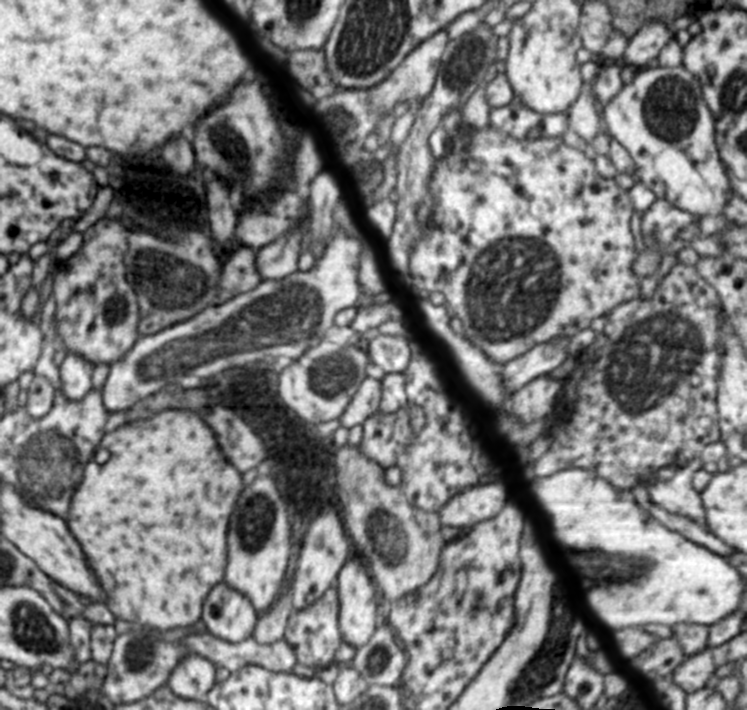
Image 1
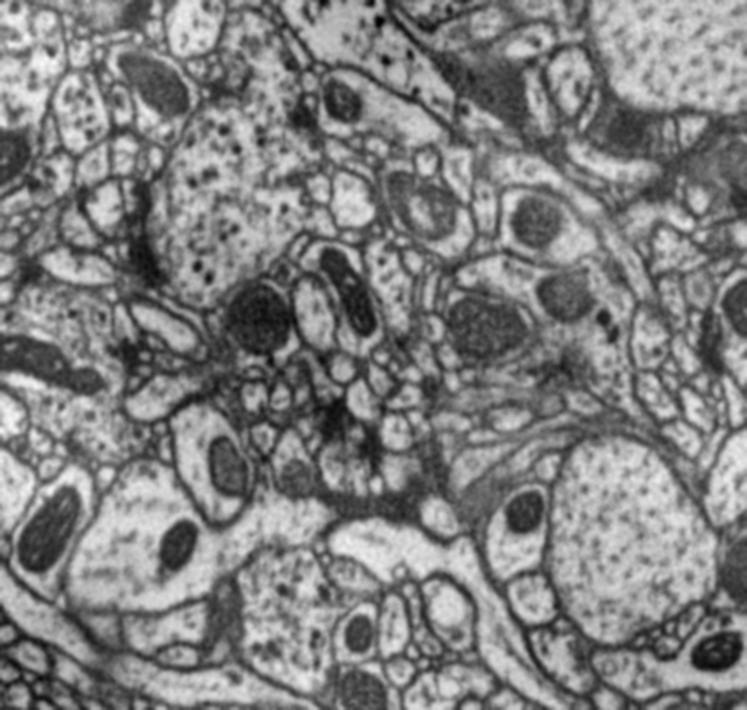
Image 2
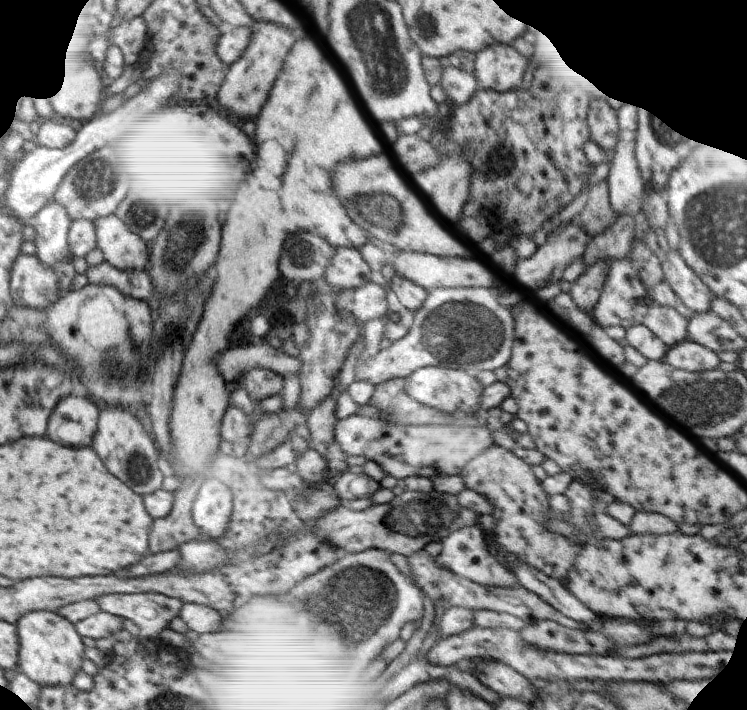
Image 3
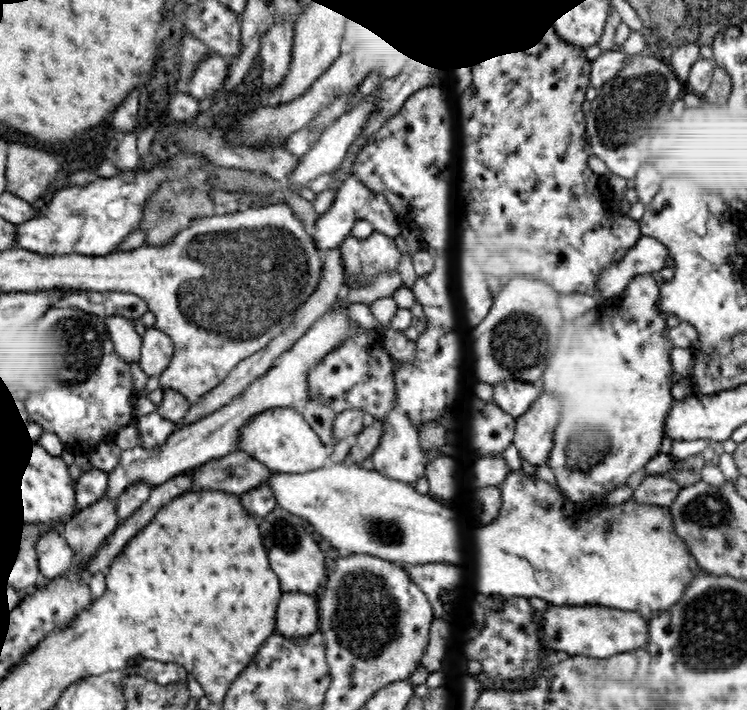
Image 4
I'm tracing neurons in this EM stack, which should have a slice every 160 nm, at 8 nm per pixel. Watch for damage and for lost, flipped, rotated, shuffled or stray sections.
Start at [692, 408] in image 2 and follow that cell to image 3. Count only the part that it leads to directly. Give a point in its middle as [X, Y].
[105, 624]

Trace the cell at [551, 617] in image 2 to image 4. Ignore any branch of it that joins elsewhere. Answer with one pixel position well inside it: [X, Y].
[297, 614]

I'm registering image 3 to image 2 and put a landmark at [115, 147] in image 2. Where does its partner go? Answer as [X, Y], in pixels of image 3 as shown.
[666, 338]

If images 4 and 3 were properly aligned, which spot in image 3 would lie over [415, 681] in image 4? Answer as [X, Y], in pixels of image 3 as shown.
[83, 279]

